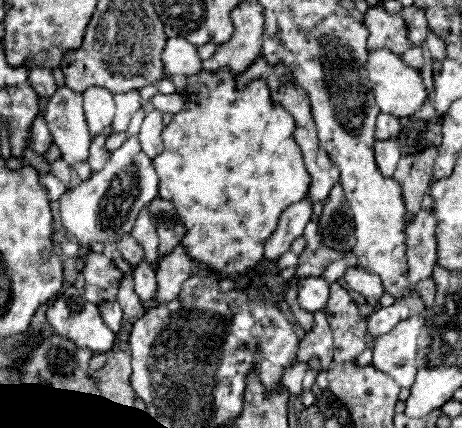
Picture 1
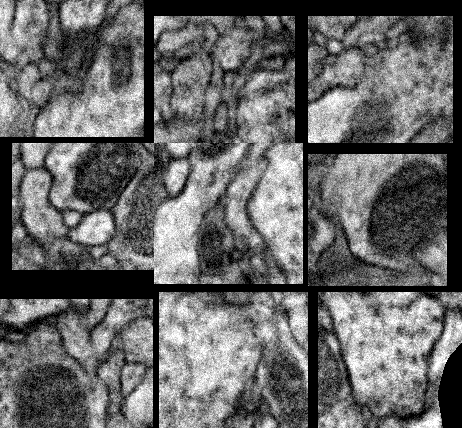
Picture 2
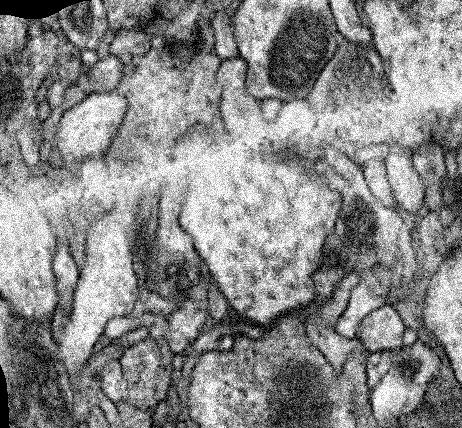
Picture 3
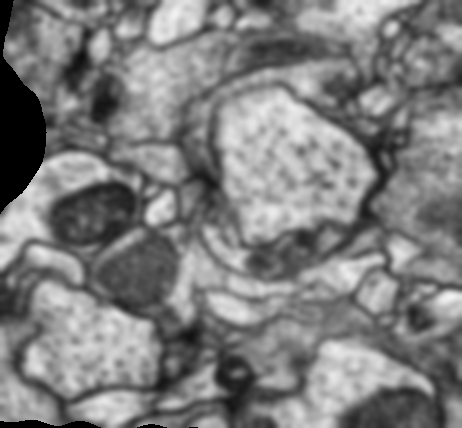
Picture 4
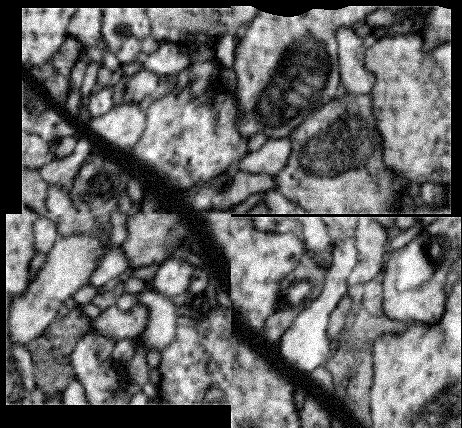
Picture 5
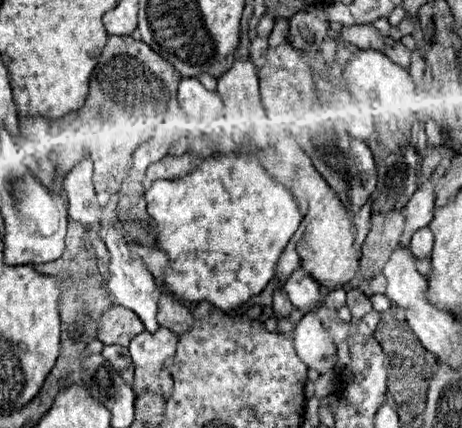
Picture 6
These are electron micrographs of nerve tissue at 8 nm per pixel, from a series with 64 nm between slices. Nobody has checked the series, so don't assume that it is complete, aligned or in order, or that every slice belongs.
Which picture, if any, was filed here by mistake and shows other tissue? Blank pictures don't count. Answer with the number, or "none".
none

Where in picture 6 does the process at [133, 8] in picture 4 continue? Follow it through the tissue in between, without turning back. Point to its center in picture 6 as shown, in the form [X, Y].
[366, 38]

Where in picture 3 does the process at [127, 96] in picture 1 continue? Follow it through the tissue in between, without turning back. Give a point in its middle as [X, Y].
[375, 172]

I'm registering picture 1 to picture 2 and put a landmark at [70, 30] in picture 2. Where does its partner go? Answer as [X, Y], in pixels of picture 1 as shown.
[25, 121]

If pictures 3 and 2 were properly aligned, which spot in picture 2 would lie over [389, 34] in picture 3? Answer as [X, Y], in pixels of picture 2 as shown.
[348, 319]

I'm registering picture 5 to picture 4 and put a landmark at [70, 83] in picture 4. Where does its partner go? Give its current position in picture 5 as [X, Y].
[208, 36]

